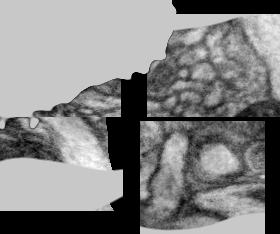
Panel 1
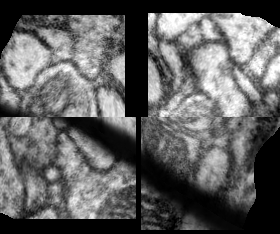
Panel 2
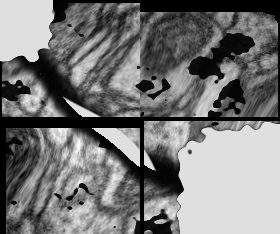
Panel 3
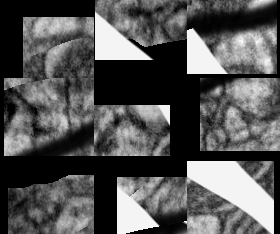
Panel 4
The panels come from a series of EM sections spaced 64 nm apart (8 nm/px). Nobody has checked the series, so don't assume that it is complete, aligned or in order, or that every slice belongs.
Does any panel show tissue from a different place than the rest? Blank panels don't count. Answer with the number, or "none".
none

